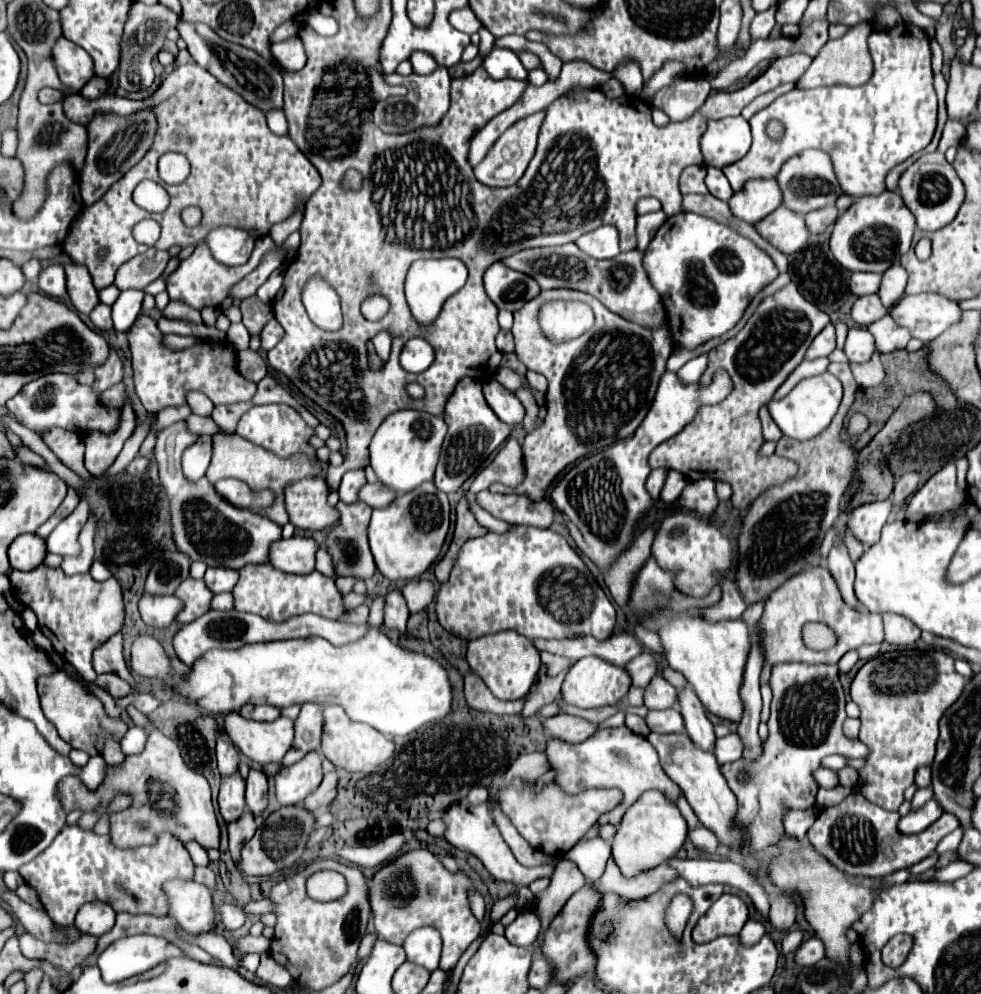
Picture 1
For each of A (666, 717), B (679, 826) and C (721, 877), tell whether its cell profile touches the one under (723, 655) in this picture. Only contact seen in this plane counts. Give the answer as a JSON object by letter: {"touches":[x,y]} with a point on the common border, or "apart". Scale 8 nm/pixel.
{"A":"apart","B":"apart","C":"apart"}

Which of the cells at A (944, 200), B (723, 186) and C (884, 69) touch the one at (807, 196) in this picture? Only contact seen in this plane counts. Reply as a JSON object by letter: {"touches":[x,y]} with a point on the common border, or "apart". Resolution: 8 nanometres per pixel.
{"A":"apart","B":"apart","C":{"touches":[823,152]}}

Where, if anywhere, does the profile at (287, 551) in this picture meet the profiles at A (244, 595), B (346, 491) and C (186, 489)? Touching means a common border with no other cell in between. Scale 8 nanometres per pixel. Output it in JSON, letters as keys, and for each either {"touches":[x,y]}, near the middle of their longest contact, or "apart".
{"A":{"touches":[290,572]},"B":"apart","C":{"touches":[270,548]}}

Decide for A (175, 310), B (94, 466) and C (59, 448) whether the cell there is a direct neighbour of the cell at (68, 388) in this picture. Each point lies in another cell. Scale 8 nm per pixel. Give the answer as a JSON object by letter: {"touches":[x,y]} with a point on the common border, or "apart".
{"A":"apart","B":{"touches":[104,432]},"C":{"touches":[64,429]}}

